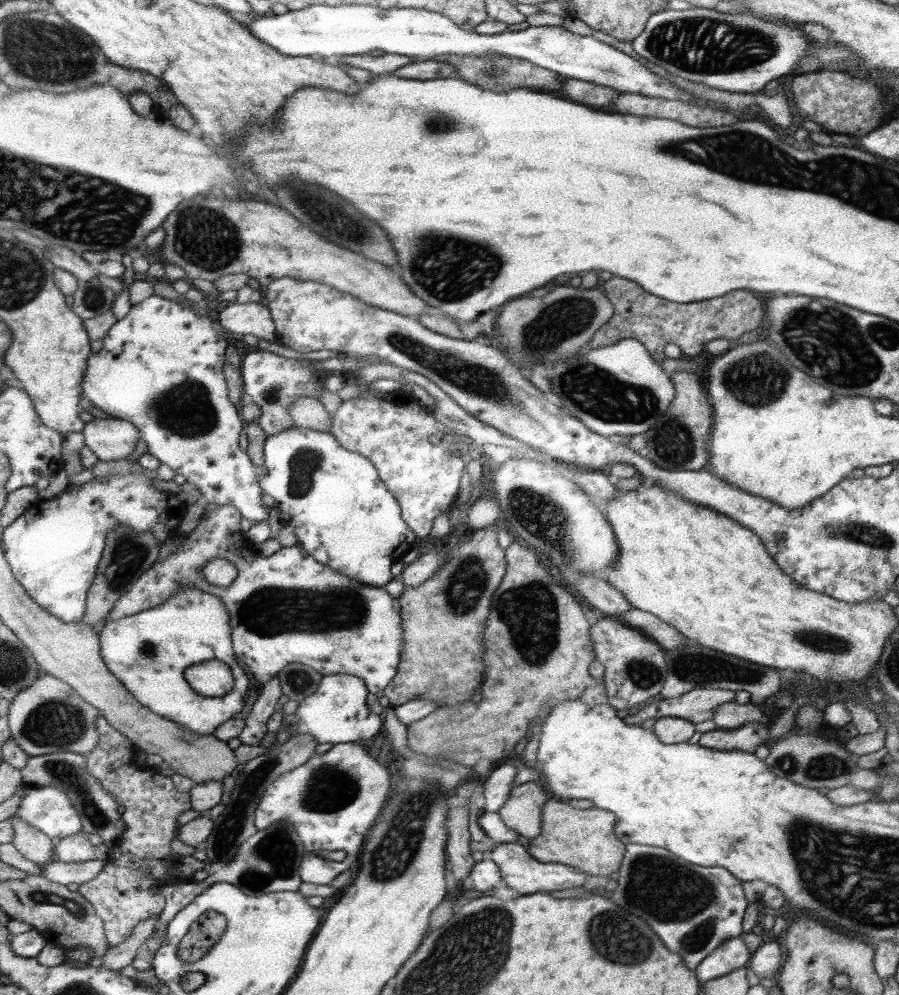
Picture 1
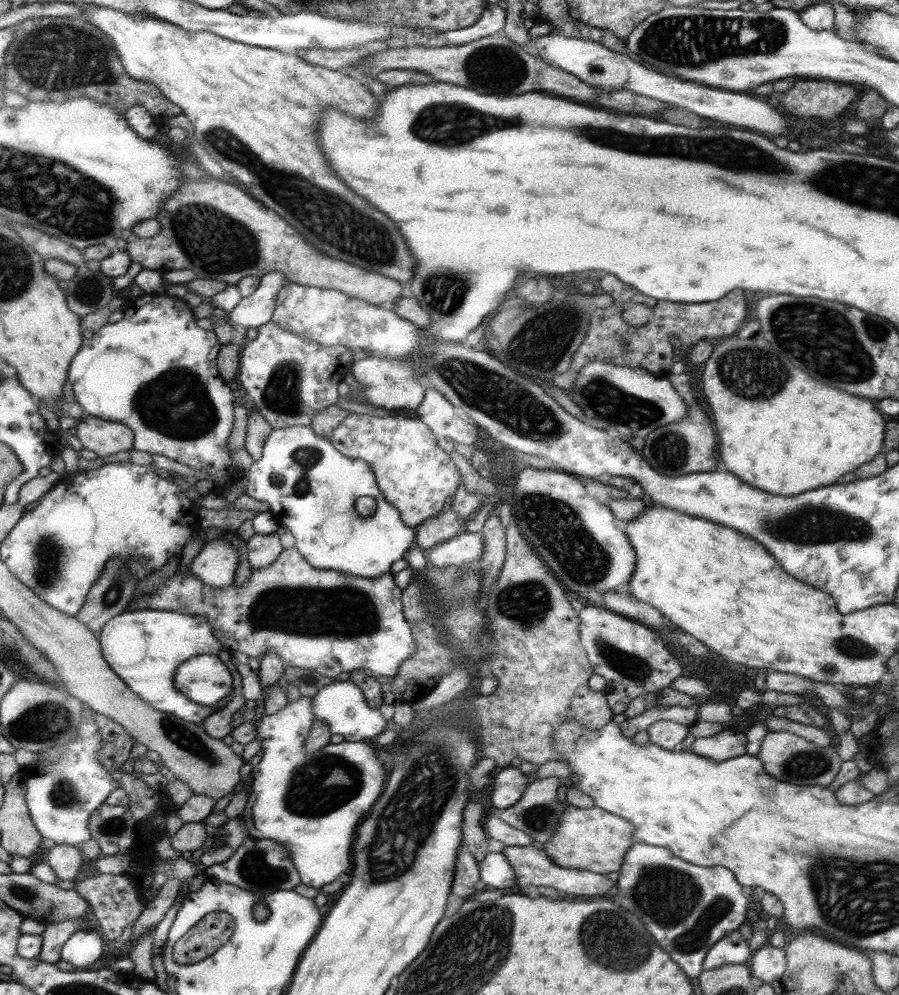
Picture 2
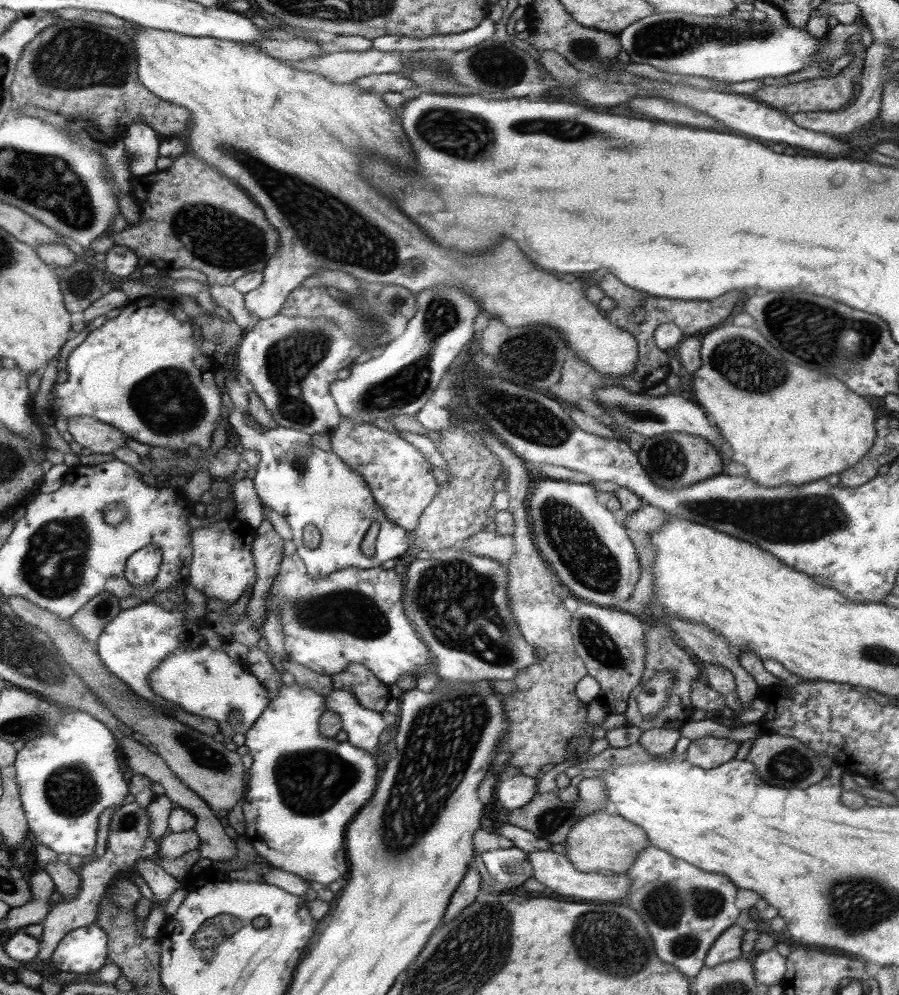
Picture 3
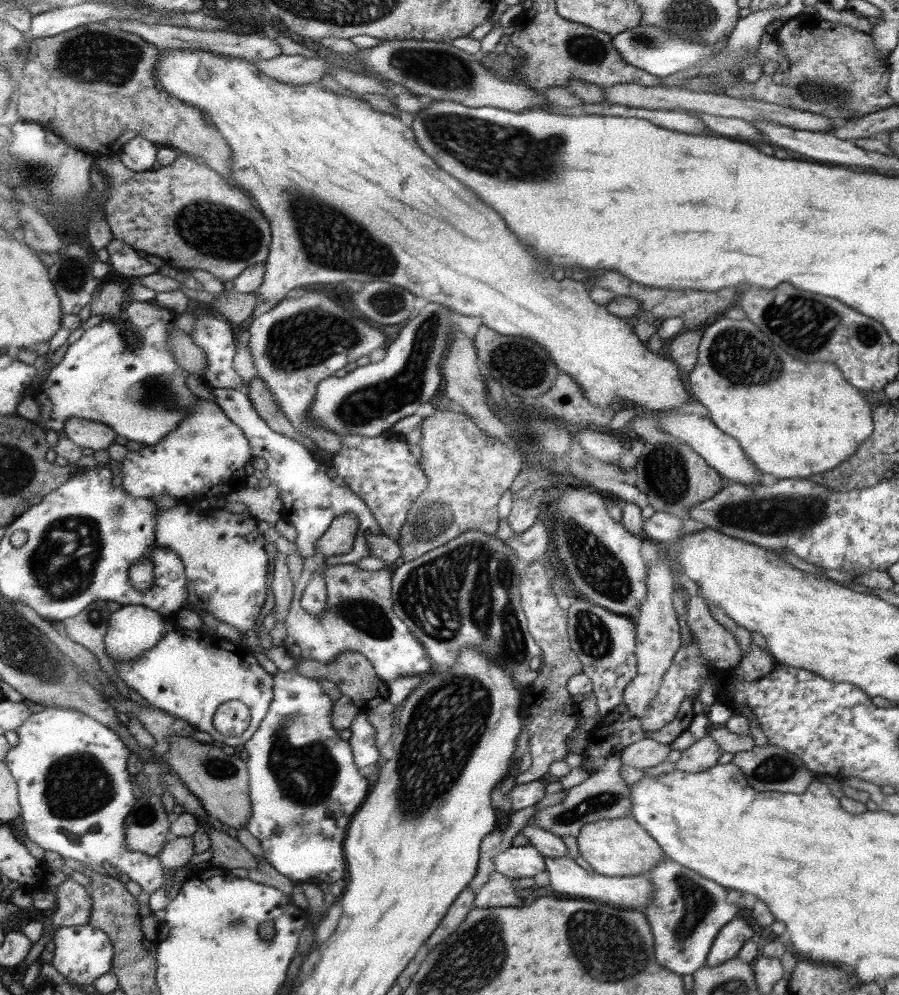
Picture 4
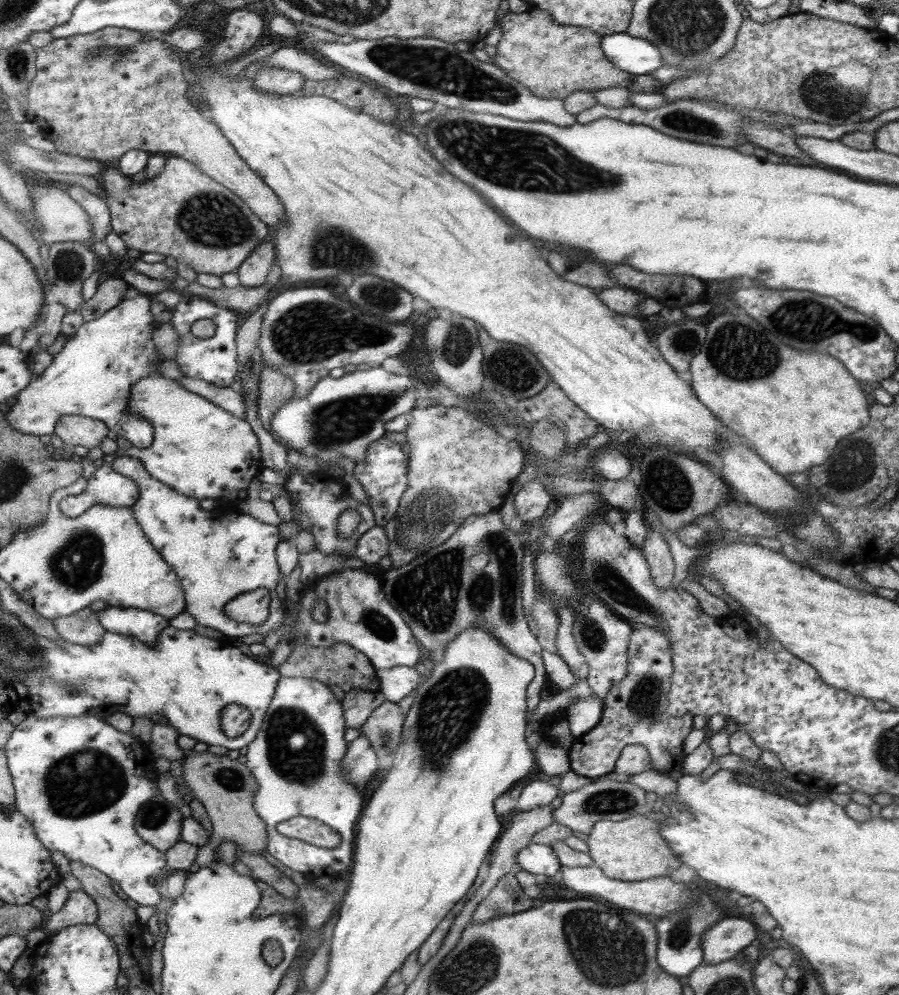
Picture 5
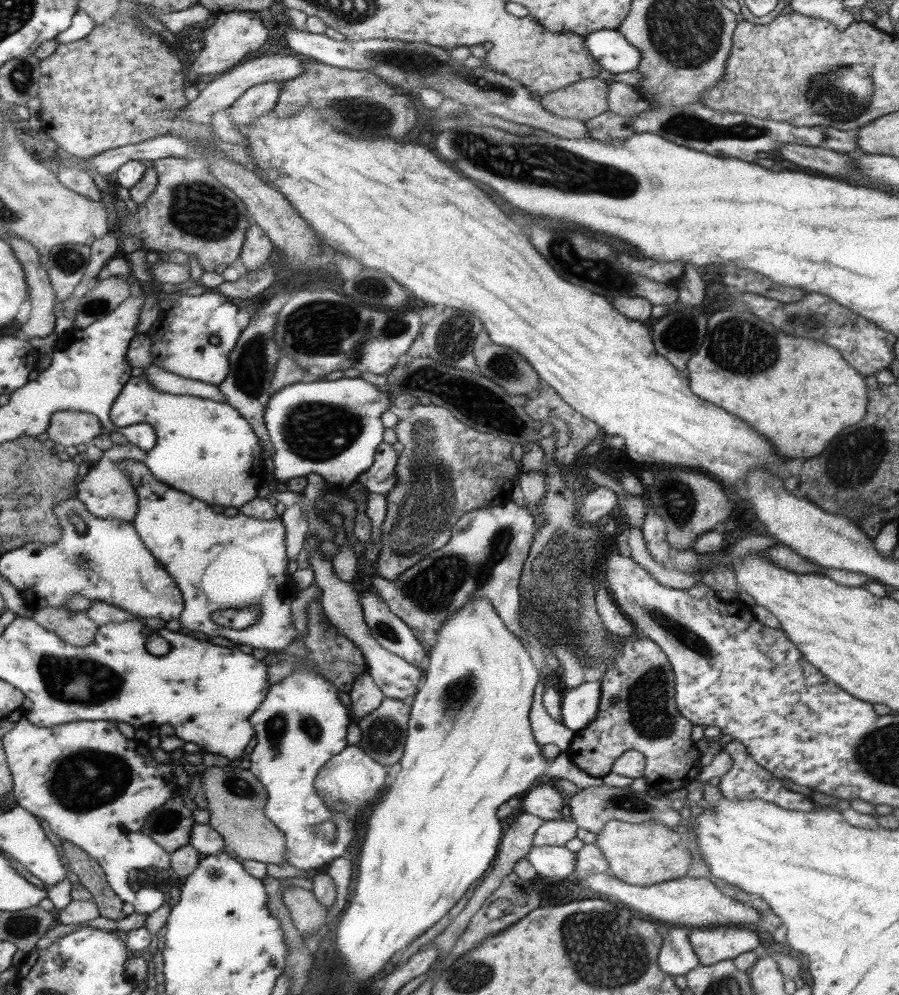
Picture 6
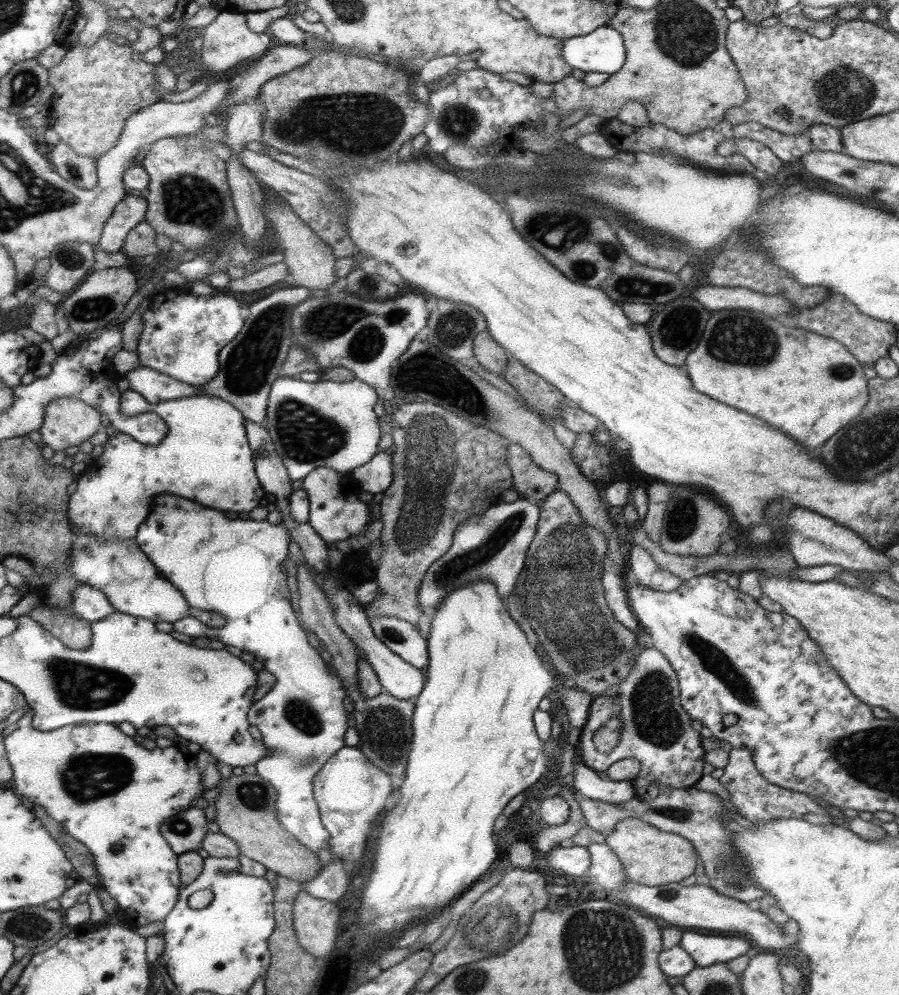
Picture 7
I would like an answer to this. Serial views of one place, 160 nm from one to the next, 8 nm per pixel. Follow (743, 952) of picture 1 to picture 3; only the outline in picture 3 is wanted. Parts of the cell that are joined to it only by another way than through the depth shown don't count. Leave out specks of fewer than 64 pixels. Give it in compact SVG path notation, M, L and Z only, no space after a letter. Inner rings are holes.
M736 925L729 926L724 930L708 950L705 958L706 966L713 967L722 962L745 958L741 946L745 931L743 927Z

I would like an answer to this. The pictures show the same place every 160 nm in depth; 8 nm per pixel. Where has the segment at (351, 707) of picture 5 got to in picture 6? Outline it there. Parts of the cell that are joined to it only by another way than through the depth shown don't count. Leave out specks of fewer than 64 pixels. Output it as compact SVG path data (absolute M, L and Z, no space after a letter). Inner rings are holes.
M367 670L356 678L349 695L353 706L350 715L352 722L356 723L371 710L376 710L385 697Z

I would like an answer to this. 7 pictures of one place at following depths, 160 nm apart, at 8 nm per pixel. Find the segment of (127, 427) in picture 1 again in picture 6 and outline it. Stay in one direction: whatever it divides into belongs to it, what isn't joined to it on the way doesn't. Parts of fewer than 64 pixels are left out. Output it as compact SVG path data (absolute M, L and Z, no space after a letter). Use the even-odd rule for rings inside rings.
M64 410L52 414L46 434L51 441L60 445L88 445L96 436L102 434L102 428L94 414Z

